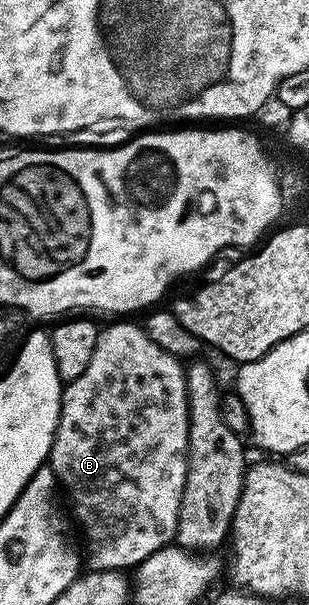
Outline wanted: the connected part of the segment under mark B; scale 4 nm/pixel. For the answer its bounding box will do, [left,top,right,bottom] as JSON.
[48,323,190,572]

